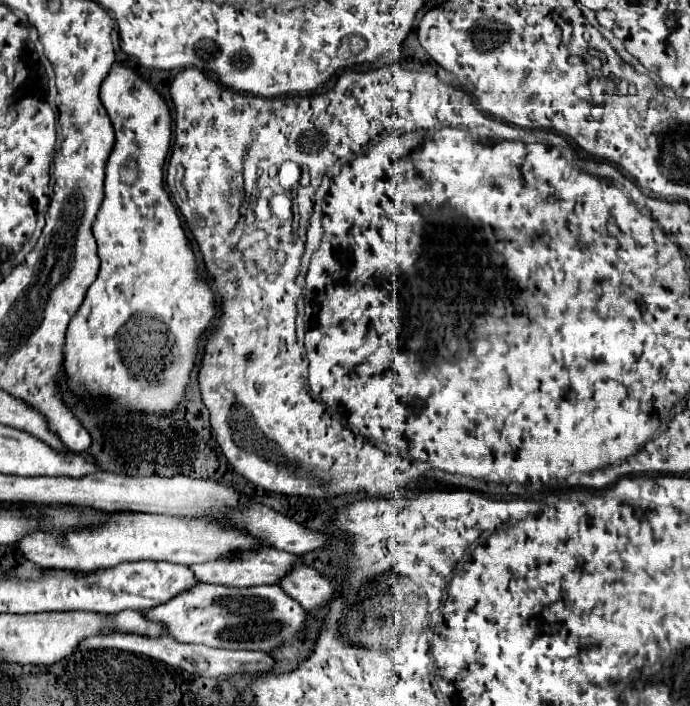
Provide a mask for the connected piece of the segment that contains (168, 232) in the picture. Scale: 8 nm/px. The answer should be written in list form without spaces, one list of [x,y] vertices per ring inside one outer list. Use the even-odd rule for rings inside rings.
[[[124,65],[112,67],[110,75],[100,87],[100,99],[112,119],[116,139],[126,139],[116,143],[128,145],[114,149],[122,149],[124,153],[132,151],[132,155],[110,155],[106,163],[104,201],[92,225],[102,265],[96,281],[86,291],[84,303],[68,325],[64,345],[68,385],[76,395],[88,401],[98,397],[110,399],[110,407],[114,411],[138,409],[144,413],[172,413],[184,397],[184,389],[194,367],[198,337],[212,325],[214,293],[210,285],[196,275],[194,253],[188,245],[176,207],[164,191],[162,167],[170,149],[170,109],[166,101],[152,89],[148,81]],[[122,167],[136,169],[138,177],[132,185],[126,185],[120,179]]]

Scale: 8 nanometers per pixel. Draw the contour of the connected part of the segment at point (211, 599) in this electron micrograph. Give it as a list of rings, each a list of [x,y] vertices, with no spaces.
[[[198,581],[194,587],[178,593],[166,603],[142,611],[142,615],[152,623],[162,623],[168,635],[180,643],[202,643],[222,649],[256,645],[256,651],[268,651],[304,629],[306,611],[298,601],[276,589],[276,585],[240,589]]]

